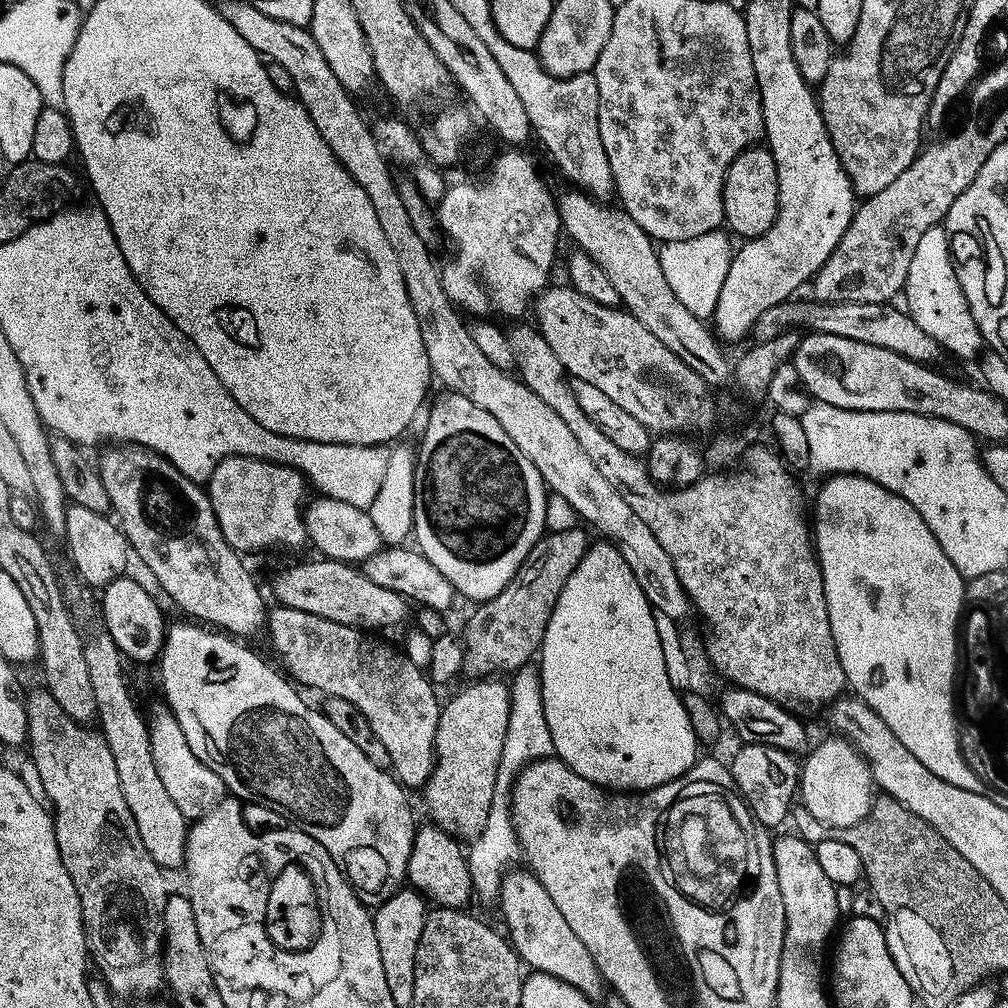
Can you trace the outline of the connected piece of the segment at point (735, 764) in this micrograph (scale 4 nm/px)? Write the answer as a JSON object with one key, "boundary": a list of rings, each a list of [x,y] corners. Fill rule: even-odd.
{"boundary":[[[744,744],[738,747],[736,757],[730,760],[730,771],[740,797],[748,803],[757,825],[776,828],[789,819],[798,796],[801,765],[797,757],[773,746]]]}

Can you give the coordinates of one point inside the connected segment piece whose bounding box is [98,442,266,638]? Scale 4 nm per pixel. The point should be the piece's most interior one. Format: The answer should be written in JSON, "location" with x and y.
{"location":[169,522]}

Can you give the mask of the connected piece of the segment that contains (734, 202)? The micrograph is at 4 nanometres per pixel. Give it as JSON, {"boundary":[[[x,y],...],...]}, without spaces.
{"boundary":[[[764,146],[747,148],[734,158],[724,179],[724,224],[740,238],[761,236],[775,222],[777,210],[778,178],[772,153]]]}

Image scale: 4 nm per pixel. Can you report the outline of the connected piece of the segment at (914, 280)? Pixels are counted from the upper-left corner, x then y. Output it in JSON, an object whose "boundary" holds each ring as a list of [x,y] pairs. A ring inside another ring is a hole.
{"boundary":[[[937,226],[922,234],[918,247],[914,249],[914,259],[910,261],[910,274],[904,283],[902,296],[908,299],[908,315],[922,326],[922,330],[926,330],[926,334],[930,334],[930,338],[940,343],[941,349],[953,352],[960,360],[972,360],[981,355],[980,348],[985,347],[984,337],[974,322],[974,314],[956,277],[952,249],[948,247],[947,227]]]}

